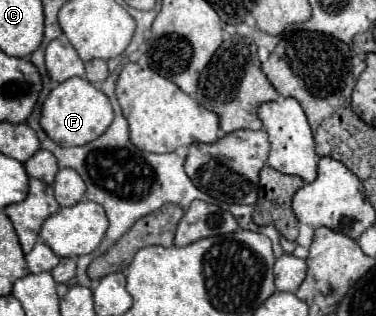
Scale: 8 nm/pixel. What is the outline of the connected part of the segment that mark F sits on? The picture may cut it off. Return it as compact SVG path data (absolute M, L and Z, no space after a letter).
M72 77L56 85L44 101L40 125L46 135L62 147L78 147L100 137L112 123L114 111L108 97L84 77Z

